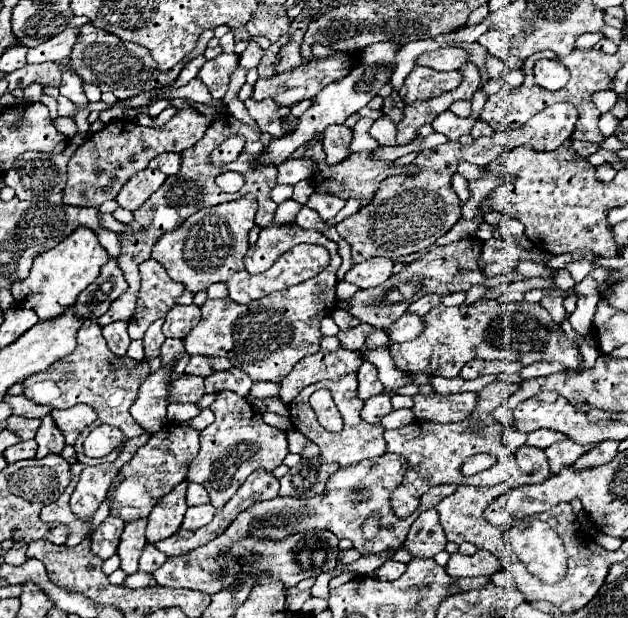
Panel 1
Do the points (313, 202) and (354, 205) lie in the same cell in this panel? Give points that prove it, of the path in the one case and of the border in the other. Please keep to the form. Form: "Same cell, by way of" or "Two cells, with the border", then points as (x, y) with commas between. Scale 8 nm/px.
Two cells, with the border (327, 222), (329, 220), (332, 220), (344, 208), (347, 200)

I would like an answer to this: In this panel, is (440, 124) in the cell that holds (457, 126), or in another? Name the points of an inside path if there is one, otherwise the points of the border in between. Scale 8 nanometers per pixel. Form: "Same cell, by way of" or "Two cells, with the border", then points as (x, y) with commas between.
Same cell, by way of (449, 123)

